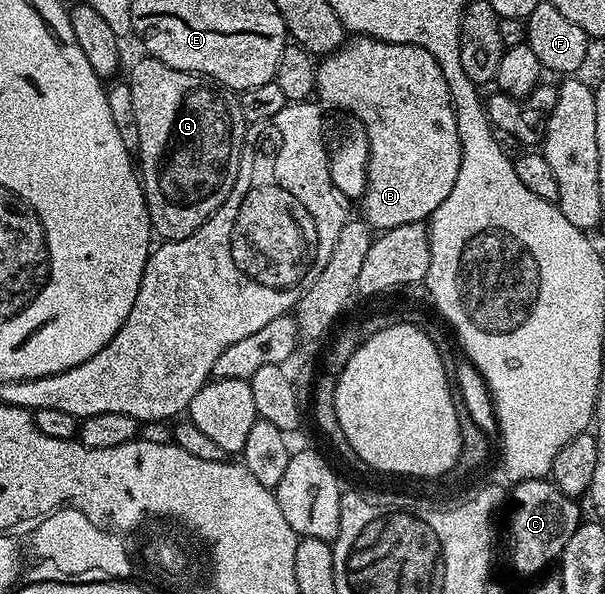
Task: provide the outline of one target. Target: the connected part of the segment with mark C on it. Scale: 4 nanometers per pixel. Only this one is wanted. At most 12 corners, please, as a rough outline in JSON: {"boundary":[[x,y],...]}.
{"boundary":[[549,478],[509,489],[510,564],[545,573],[583,523]]}

